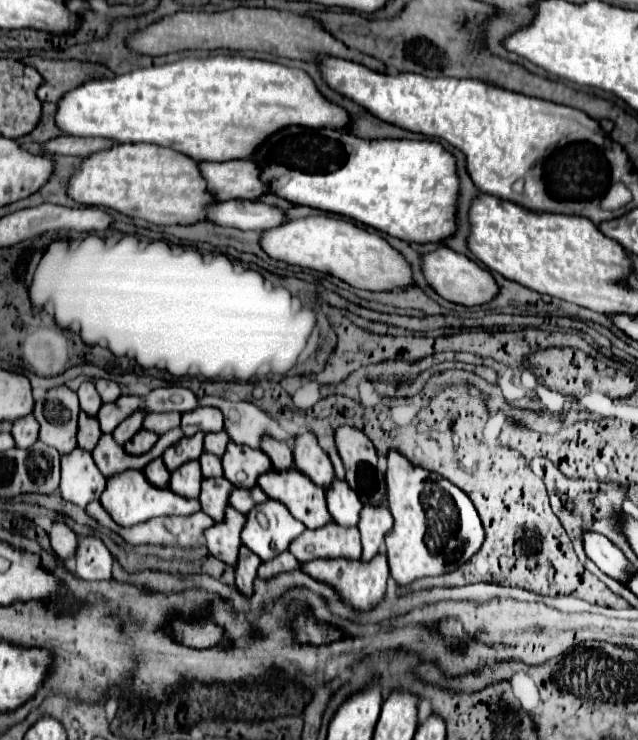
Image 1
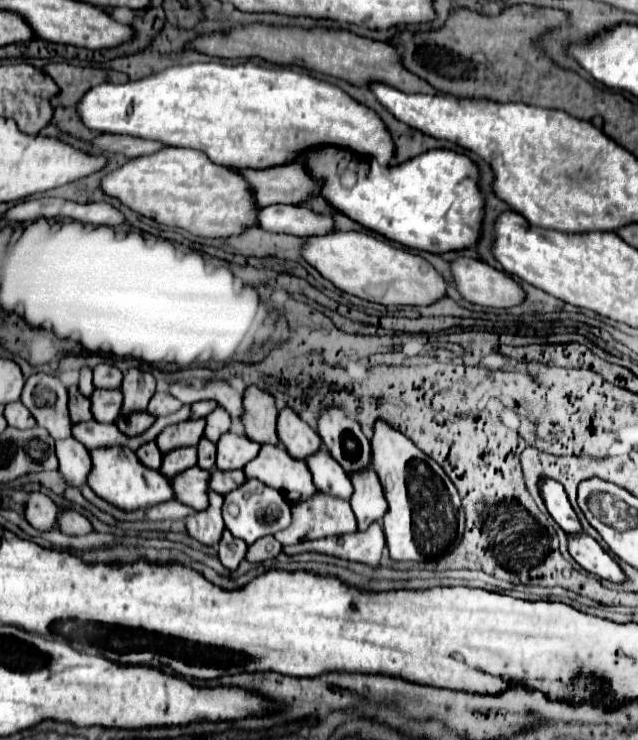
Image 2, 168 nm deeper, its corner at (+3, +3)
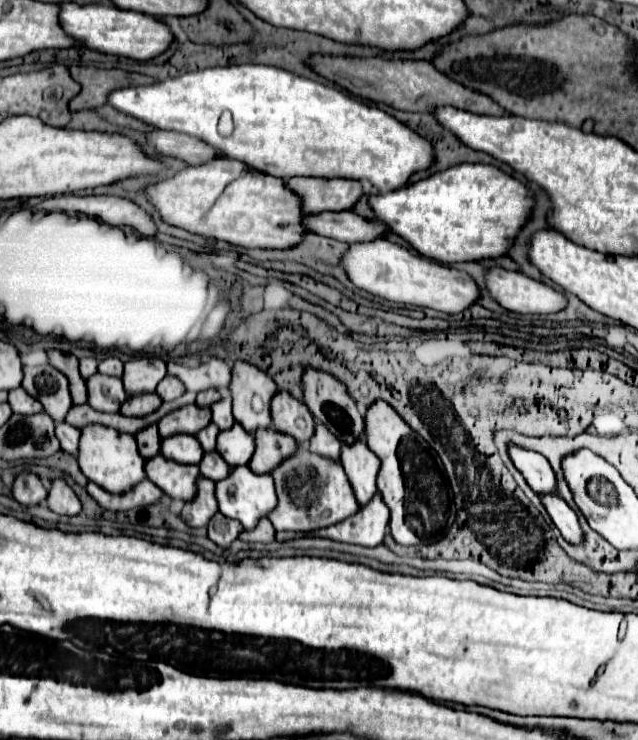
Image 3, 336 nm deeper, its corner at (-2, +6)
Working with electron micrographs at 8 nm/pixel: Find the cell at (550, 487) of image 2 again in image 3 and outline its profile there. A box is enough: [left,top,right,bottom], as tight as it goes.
[510,445,558,495]

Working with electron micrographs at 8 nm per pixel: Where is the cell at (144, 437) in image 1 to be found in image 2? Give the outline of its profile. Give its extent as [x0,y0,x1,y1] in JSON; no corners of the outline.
[117,410,155,436]

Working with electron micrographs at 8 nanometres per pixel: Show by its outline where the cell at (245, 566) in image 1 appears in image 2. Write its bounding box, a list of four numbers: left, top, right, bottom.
[217,530,247,570]

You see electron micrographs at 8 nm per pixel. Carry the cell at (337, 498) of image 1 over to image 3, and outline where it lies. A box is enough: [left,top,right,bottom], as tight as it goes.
[310,425,342,461]

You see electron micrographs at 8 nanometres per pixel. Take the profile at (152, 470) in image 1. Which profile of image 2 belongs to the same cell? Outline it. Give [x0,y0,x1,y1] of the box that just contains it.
[137,442,163,470]

